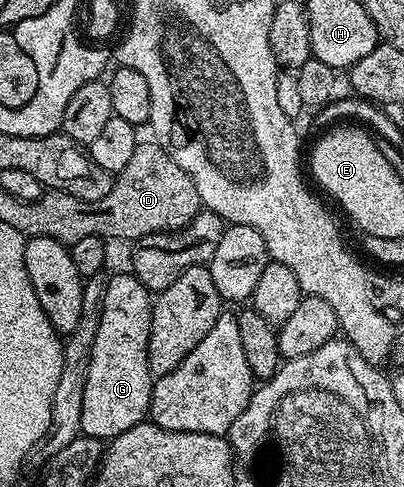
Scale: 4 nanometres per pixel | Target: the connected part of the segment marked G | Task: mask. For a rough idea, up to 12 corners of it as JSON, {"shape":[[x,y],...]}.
{"shape":[[108,278],[81,432],[112,439],[148,418],[154,298]]}

